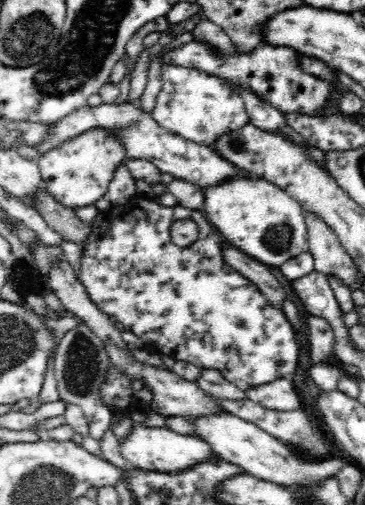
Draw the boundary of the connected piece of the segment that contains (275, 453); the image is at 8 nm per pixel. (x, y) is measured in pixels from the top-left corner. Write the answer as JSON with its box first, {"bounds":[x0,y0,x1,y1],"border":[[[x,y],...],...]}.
{"bounds":[184,410,346,485],"border":[[[225,410],[209,415],[184,417],[192,424],[193,435],[201,438],[211,446],[214,453],[219,454],[225,461],[242,467],[247,474],[283,485],[315,485],[327,475],[336,473],[346,464],[341,457],[331,457],[320,462],[305,462],[298,458],[292,447],[284,444],[270,433],[259,429],[254,423],[241,419]]]}

